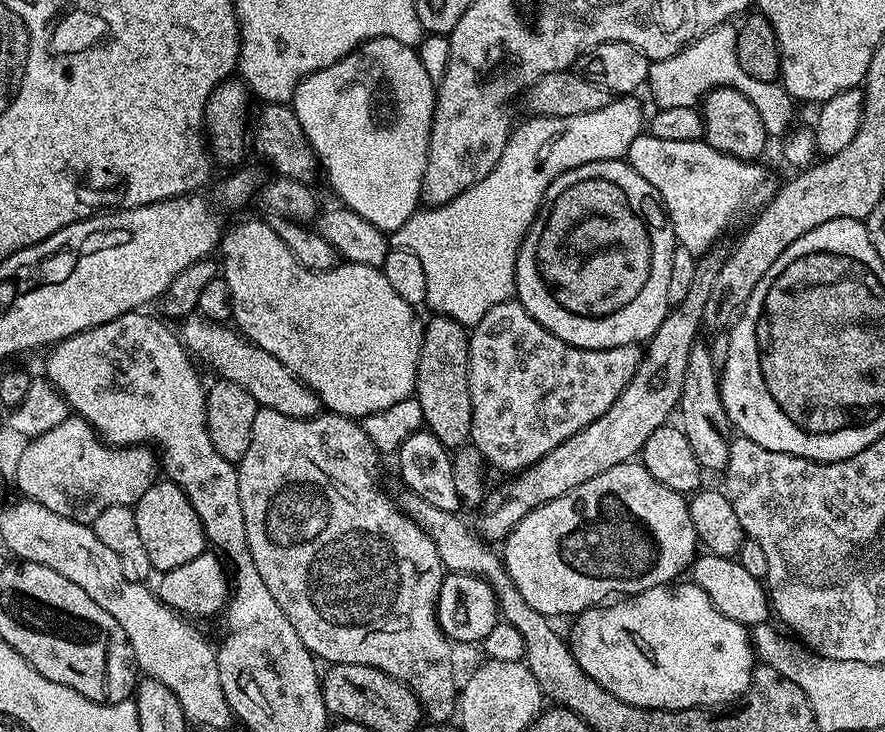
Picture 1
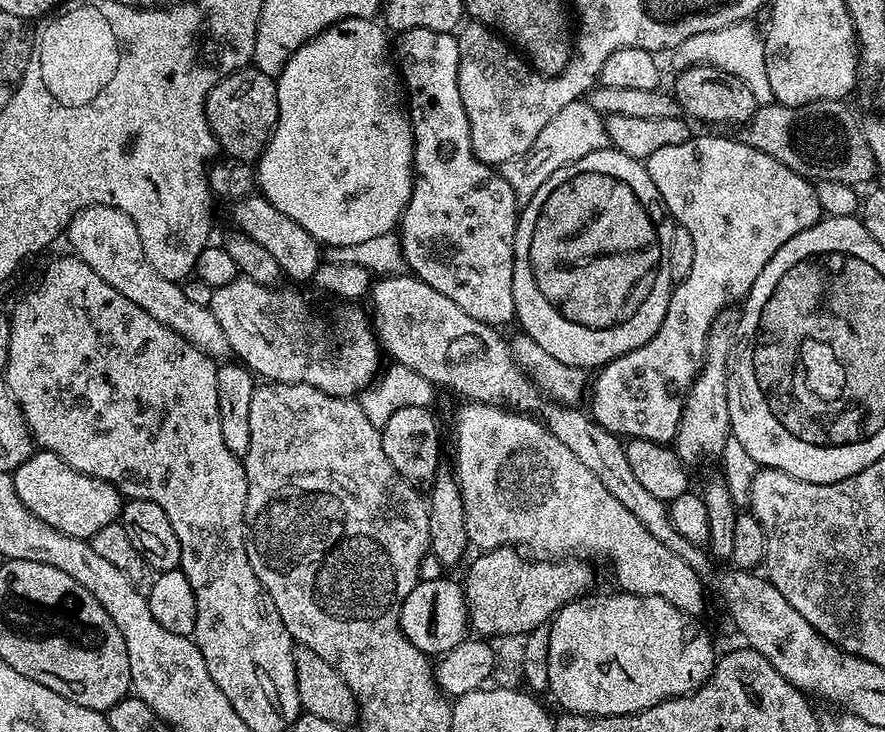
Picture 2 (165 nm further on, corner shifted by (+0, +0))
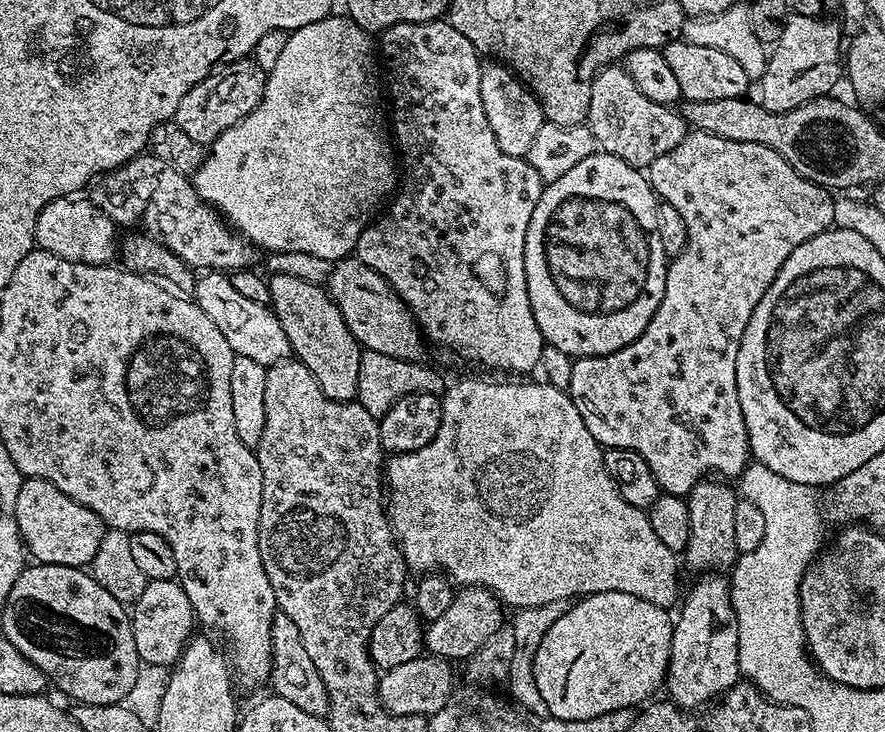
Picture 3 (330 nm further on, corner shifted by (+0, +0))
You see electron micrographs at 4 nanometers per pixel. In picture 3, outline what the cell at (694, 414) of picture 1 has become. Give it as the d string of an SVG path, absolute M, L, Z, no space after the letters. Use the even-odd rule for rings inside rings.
M704 574L697 580L700 581L685 596L683 593L680 613L674 616L666 677L666 692L668 688L671 703L685 710L700 710L719 701L742 680L738 662L738 618L732 605L729 577Z

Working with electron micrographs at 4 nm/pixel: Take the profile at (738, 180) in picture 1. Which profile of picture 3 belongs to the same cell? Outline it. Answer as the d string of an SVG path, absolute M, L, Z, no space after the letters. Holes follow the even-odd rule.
M695 130L689 131L688 135L682 138L682 142L674 146L674 150L662 154L662 158L654 158L654 162L646 169L646 175L657 197L663 203L674 206L678 214L682 214L682 222L686 222L688 241L682 254L671 257L666 274L666 290L662 294L662 302L654 318L650 318L650 326L646 326L646 330L642 330L638 339L630 342L630 346L622 350L605 356L581 356L573 359L572 369L568 372L566 391L572 397L574 406L578 406L578 414L582 414L582 422L586 422L586 430L594 434L597 442L604 448L625 448L642 454L642 458L646 458L646 466L650 466L658 482L661 493L687 497L688 491L709 474L715 474L720 478L728 478L724 476L739 478L744 473L745 466L750 462L748 431L746 422L742 418L742 406L738 406L736 367L738 366L740 339L746 330L746 322L750 322L750 314L754 314L754 306L762 302L762 294L766 294L770 282L774 282L778 270L782 270L782 262L786 262L786 258L794 254L799 244L833 227L834 196L829 189L821 188L819 184L810 182L797 174L790 166L790 162L782 158L782 154L774 154L774 150L766 146L758 146L758 142L730 142L726 138L718 138L714 134Z

